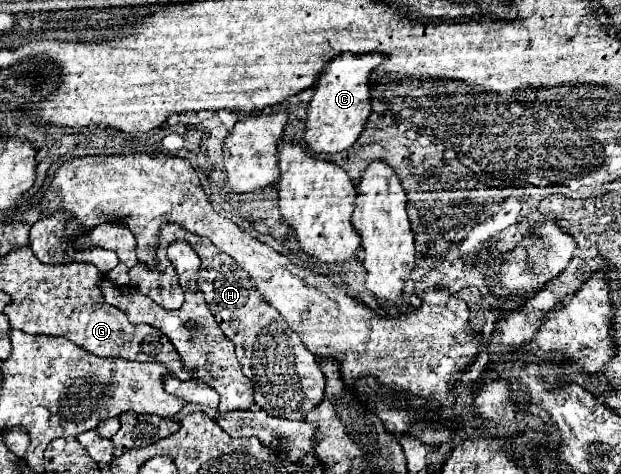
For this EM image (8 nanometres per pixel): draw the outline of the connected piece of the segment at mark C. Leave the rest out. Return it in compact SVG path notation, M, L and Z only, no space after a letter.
M345 52L339 58L333 58L327 62L323 72L313 84L313 98L307 106L307 118L305 118L305 144L315 154L337 154L347 148L351 148L365 122L371 114L369 104L369 90L367 90L367 78L369 72L381 64L379 54L351 54Z

